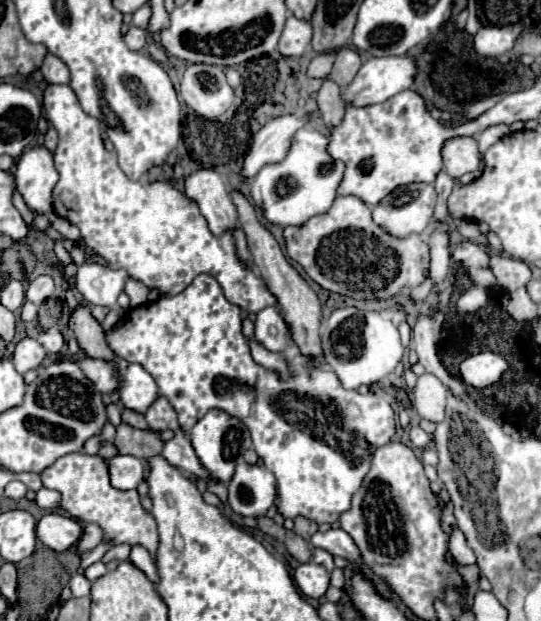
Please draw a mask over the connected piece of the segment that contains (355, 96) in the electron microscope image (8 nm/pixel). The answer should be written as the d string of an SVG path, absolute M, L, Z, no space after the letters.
M373 57L361 65L359 73L349 85L341 87L341 99L345 105L353 105L353 107L369 107L373 103L383 103L385 99L409 89L415 71L417 65L413 57Z

